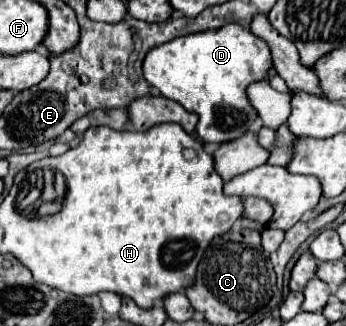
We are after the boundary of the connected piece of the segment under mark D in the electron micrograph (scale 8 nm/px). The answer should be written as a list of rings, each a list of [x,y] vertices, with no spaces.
[[[223,26],[221,30],[175,38],[173,42],[155,46],[143,62],[143,74],[145,74],[145,80],[153,88],[157,88],[165,98],[179,102],[185,110],[195,112],[199,116],[197,138],[201,142],[223,144],[243,136],[247,128],[257,120],[257,112],[247,98],[247,86],[259,80],[267,80],[271,66],[273,66],[271,48],[267,46],[267,42],[253,36],[243,26]]]

